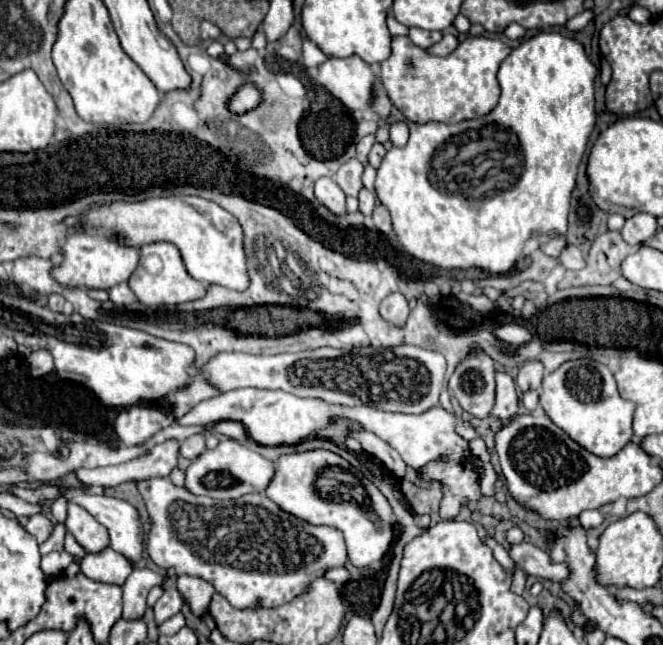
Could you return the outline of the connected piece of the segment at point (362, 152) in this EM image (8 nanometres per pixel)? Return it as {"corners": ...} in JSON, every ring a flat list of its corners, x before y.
{"corners":[[369,134,369,136,361,138,361,140,359,140,359,144,357,144,357,160,361,160,363,164,367,162,367,154,369,154,369,150,371,150,373,142,375,142,375,136,373,136,373,134]]}

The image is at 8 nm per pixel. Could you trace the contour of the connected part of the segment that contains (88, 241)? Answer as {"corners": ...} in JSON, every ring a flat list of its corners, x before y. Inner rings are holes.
{"corners":[[83,232,71,236,63,244,63,264,53,268,53,278,61,282,63,286,75,288,99,288,99,290,109,290,121,282,127,282,133,270,137,268,139,262,139,248,135,246,125,246,115,234,111,232]]}

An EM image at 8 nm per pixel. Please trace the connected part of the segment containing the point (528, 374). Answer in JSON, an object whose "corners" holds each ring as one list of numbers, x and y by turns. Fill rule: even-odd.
{"corners":[[527,362,521,370,519,370,519,376,517,376,517,386,521,392,527,392,527,390,539,390,541,388,541,382,545,378,545,368,541,362]]}

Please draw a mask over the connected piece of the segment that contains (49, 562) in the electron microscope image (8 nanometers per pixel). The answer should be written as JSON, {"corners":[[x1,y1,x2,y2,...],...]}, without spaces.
{"corners":[[49,552,41,558,41,568,45,570,47,580,53,580,61,570,65,570,73,562,73,556,67,552]]}

